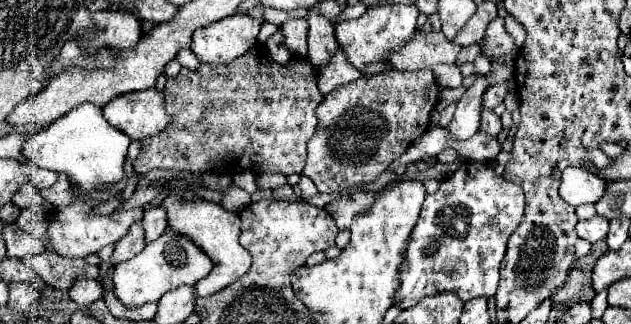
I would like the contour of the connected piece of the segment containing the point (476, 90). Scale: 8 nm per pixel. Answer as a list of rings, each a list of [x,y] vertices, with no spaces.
[[[482,74],[476,78],[476,82],[464,92],[460,102],[456,104],[454,118],[448,126],[452,138],[456,140],[468,140],[474,136],[480,128],[480,114],[482,114],[482,96],[486,88],[490,86],[488,82],[490,74]]]

